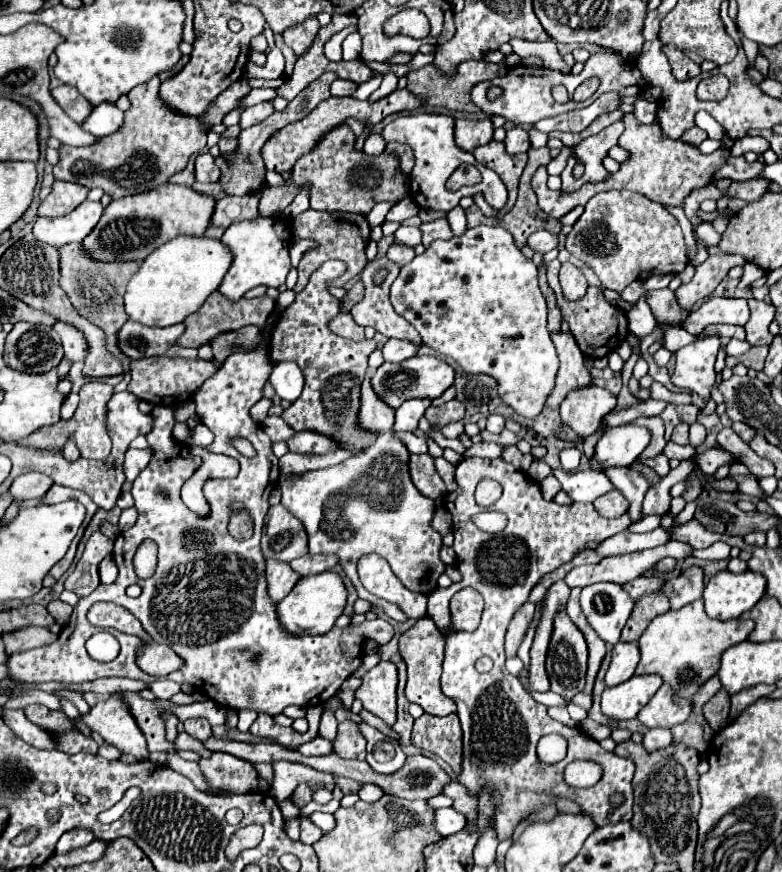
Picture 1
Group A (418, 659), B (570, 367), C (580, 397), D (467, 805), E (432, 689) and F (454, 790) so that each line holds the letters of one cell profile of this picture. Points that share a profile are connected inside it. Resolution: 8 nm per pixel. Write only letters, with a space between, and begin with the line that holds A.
A E
B
C
D F

